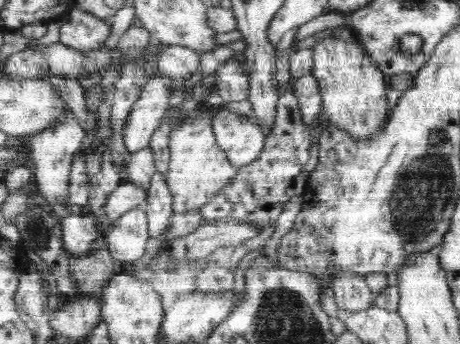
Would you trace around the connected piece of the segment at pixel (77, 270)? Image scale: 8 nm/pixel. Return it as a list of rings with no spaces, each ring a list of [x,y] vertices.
[[[105,240],[95,241],[93,245],[92,252],[73,259],[69,268],[79,295],[92,296],[99,293],[119,269]]]

